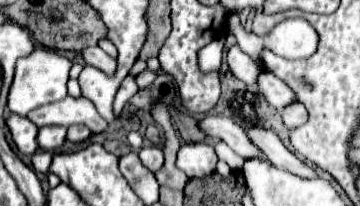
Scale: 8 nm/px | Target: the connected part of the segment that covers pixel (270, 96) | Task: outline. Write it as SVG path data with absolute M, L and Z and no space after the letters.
M261 71L261 75L259 75L259 91L267 97L267 101L277 111L281 111L287 105L297 101L293 89L285 81L281 81L279 77L275 77L273 73L267 73L267 71Z

